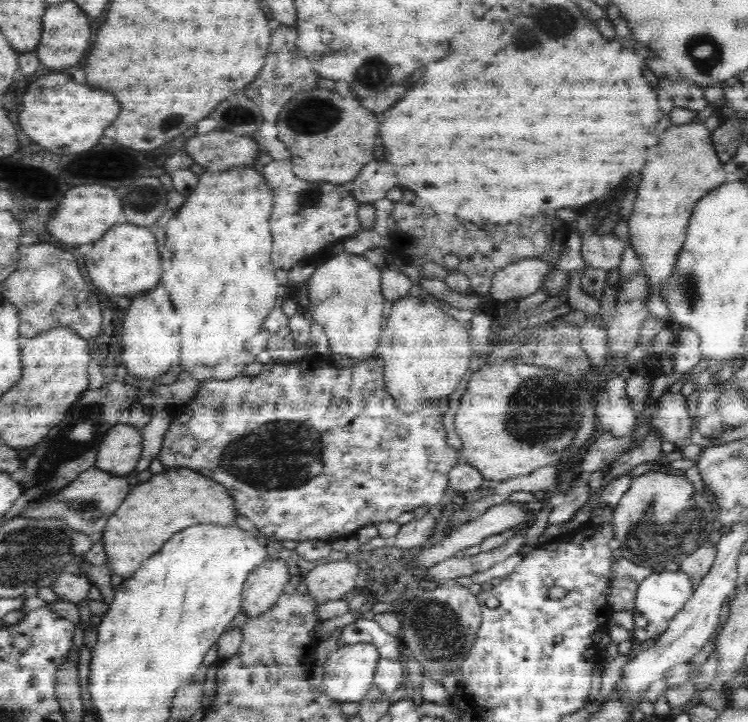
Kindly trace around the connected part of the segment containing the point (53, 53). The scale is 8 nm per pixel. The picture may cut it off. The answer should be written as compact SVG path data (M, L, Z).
M64 1L62 4L48 5L41 20L40 44L34 51L40 63L48 68L60 70L66 66L78 64L90 48L92 34L87 14L74 1Z

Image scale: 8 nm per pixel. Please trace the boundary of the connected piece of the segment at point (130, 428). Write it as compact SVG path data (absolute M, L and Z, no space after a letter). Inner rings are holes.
M116 423L100 441L95 467L116 476L125 476L134 471L142 453L142 432L130 423Z

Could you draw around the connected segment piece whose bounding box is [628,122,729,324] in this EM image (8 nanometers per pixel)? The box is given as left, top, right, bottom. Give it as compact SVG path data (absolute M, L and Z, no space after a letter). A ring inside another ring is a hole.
M691 122L684 126L670 126L654 150L654 156L650 156L654 160L646 160L642 170L638 198L628 218L628 241L640 258L641 271L647 273L651 288L654 288L647 307L654 318L668 324L672 322L672 315L660 297L660 284L666 277L672 276L676 256L685 244L688 222L696 202L710 189L716 188L716 184L724 184L729 180L729 174L724 171L724 164L720 163L720 158L712 148L710 132L704 124ZM672 136L678 138L672 140Z

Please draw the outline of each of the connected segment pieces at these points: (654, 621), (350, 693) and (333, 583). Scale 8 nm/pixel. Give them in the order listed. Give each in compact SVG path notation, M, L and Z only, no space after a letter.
M670 567L664 572L653 573L640 582L636 595L636 609L633 616L635 619L634 642L645 642L649 639L658 638L668 629L673 617L686 605L693 596L692 580L688 574L678 567Z
M366 642L348 644L332 652L326 664L326 678L323 678L322 690L324 692L322 693L332 697L338 703L360 702L374 685L373 676L380 658L378 648Z
M344 558L343 561L315 566L304 576L304 584L308 587L308 596L318 604L326 603L356 590L358 574L359 566Z

